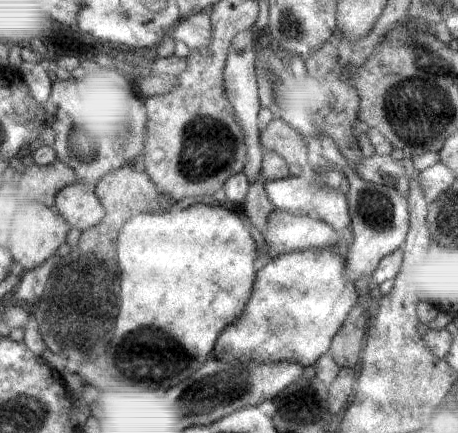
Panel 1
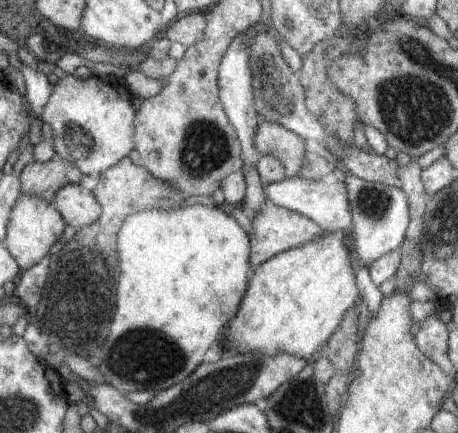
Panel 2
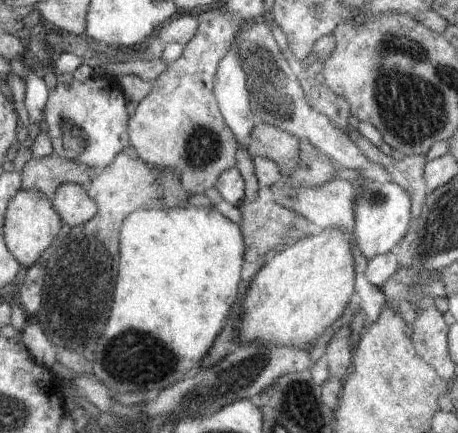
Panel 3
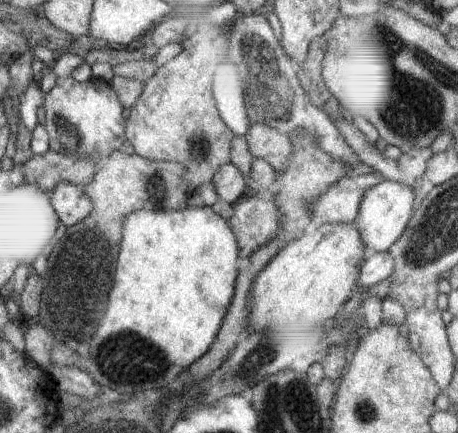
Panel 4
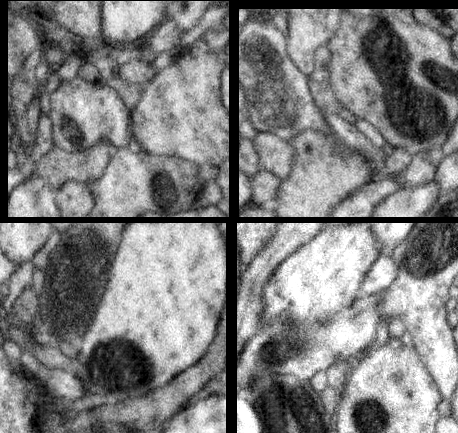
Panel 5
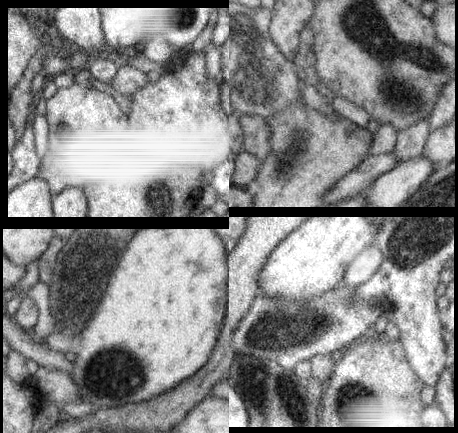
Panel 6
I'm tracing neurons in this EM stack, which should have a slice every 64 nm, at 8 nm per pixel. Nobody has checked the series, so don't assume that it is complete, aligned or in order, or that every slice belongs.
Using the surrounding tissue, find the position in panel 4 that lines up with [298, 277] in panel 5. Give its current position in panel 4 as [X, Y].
[291, 271]

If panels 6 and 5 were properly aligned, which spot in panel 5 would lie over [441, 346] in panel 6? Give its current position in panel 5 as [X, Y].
[453, 358]

